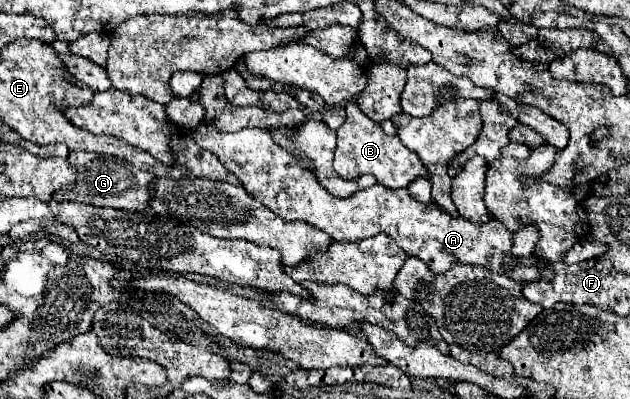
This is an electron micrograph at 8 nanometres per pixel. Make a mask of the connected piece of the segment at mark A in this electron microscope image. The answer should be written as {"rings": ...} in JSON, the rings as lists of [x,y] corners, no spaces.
{"rings":[[[202,123],[192,131],[193,140],[204,150],[208,150],[218,156],[222,166],[226,166],[242,184],[242,188],[256,200],[260,200],[268,210],[272,210],[276,216],[280,216],[286,222],[306,222],[312,224],[320,230],[324,230],[330,238],[334,240],[360,240],[360,238],[370,238],[376,234],[390,234],[390,238],[410,256],[420,258],[432,272],[442,274],[446,272],[454,262],[466,262],[470,266],[486,266],[488,270],[502,270],[506,254],[510,254],[510,238],[512,232],[508,232],[500,222],[486,222],[486,224],[474,224],[466,222],[464,218],[450,218],[438,204],[422,204],[414,200],[406,188],[400,190],[390,190],[382,184],[374,184],[366,190],[360,190],[348,198],[336,198],[332,196],[316,178],[316,172],[310,168],[312,160],[310,158],[300,158],[284,150],[280,144],[274,142],[272,134],[268,128],[246,128],[234,134],[221,132]]]}

